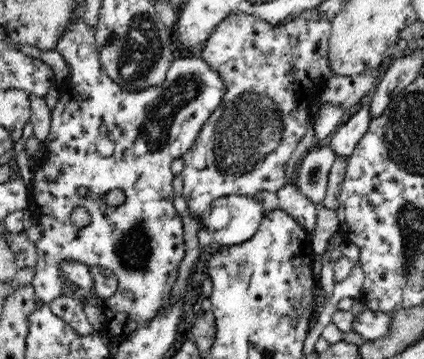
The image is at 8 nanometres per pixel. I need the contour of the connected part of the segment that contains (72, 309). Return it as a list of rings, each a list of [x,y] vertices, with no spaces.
[[[59,295],[48,303],[53,314],[63,319],[81,336],[87,336],[94,331],[93,326],[83,313],[84,300],[75,295]]]

